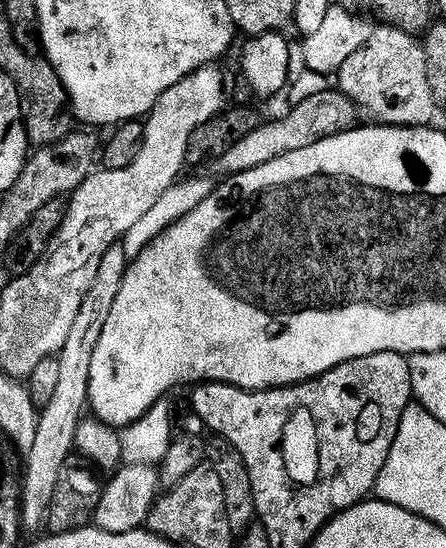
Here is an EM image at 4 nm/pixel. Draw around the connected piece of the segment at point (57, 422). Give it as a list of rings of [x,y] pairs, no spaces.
[[[120,242],[112,245],[103,255],[94,284],[82,300],[81,309],[74,317],[74,326],[66,337],[66,346],[62,346],[60,351],[58,386],[55,387],[54,398],[51,398],[50,404],[39,413],[34,446],[26,454],[26,465],[22,472],[22,524],[27,531],[29,528],[36,532],[43,524],[45,527],[54,502],[54,489],[58,486],[58,474],[62,474],[62,470],[69,467],[68,455],[73,455],[76,447],[76,430],[88,408],[90,366],[94,363],[94,350],[98,350],[106,318],[110,318],[129,263],[130,258],[125,254],[123,243]]]

